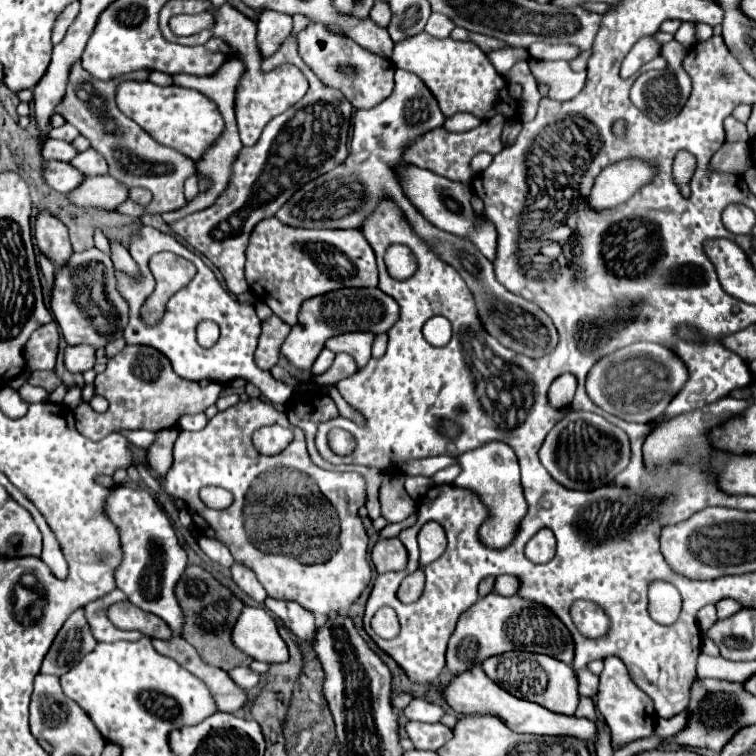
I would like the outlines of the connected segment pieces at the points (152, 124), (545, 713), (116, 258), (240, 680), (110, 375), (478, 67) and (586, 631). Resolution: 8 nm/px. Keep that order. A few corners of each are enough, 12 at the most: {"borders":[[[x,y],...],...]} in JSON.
{"borders":[[[124,82],[118,108],[196,162],[224,132],[198,90]],[[480,666],[442,696],[454,712],[498,716],[514,732],[596,738],[596,724],[508,694]],[[112,242],[112,262],[138,280],[138,264],[124,246]],[[234,668],[228,674],[244,690],[260,682],[252,668]],[[126,346],[96,376],[108,400],[76,408],[102,440],[174,428],[218,400],[222,386],[174,374],[150,346]],[[426,32],[394,42],[444,116],[518,116],[474,42]],[[574,602],[572,618],[588,638],[610,628],[608,616],[596,604]]]}

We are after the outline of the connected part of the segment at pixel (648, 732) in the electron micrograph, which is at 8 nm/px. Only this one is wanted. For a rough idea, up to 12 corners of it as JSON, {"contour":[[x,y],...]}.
{"contour":[[604,660],[596,708],[612,746],[654,734],[650,698],[622,660]]}

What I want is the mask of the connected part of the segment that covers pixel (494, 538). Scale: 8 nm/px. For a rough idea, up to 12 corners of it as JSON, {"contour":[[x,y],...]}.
{"contour":[[506,442],[456,456],[454,486],[488,510],[480,542],[514,540],[528,512],[518,458]]}

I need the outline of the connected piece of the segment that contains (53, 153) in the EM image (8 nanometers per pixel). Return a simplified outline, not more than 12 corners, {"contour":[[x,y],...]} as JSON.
{"contour":[[48,138],[42,158],[70,162],[78,150],[64,140]]}

